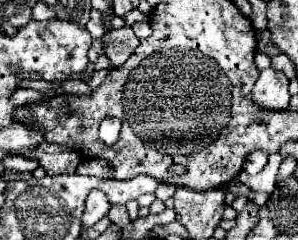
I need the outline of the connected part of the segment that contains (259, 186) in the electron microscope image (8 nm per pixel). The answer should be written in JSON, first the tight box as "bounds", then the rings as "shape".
{"bounds":[237,154,281,194],"shape":[[[271,154],[271,158],[269,158],[269,162],[265,164],[263,172],[259,172],[259,174],[255,174],[255,176],[249,176],[242,170],[239,176],[237,176],[237,179],[245,184],[251,192],[271,194],[271,190],[275,190],[275,176],[277,176],[279,164],[281,164],[281,156],[279,156],[279,154]]]}

